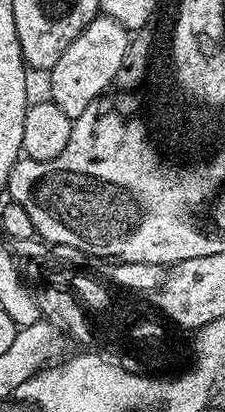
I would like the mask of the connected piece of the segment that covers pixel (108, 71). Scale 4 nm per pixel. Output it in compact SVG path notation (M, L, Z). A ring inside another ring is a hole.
M97 16L93 22L86 24L86 28L78 32L74 44L70 44L70 48L58 56L58 64L54 64L47 75L48 90L52 93L49 94L50 100L73 120L82 116L82 112L86 112L86 108L97 101L95 98L113 85L118 68L125 59L129 39L130 31L113 18Z

